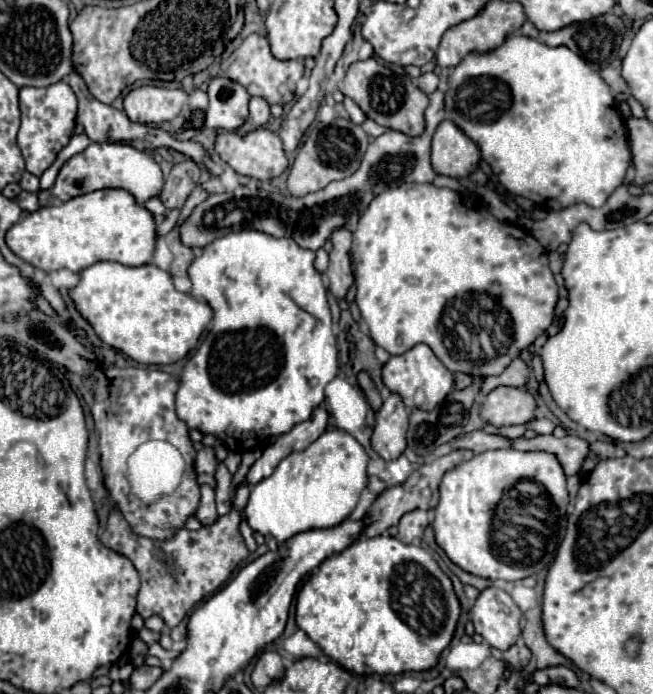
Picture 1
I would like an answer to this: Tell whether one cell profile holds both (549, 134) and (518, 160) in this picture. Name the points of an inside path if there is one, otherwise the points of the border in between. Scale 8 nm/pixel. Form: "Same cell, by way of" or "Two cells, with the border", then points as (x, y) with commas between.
Same cell, by way of (532, 148)

